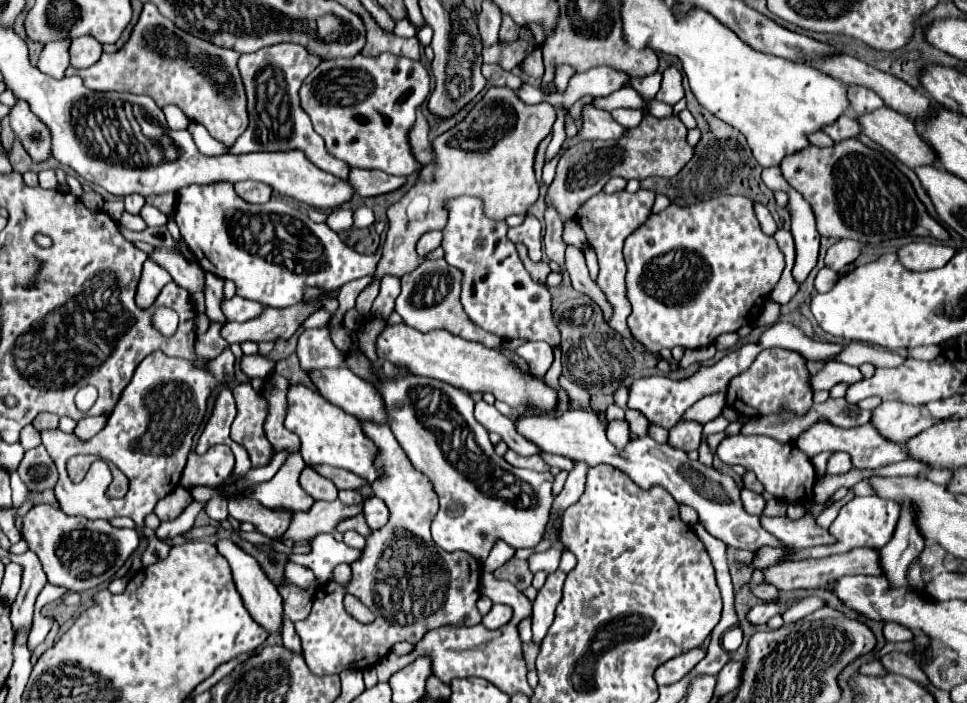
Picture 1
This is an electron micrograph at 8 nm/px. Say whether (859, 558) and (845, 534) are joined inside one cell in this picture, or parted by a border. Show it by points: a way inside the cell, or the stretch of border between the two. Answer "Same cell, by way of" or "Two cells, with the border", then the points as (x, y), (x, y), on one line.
Two cells, with the border (787, 560), (800, 560), (807, 558), (819, 559), (830, 555), (849, 553), (849, 550), (857, 548), (872, 548), (878, 550)

